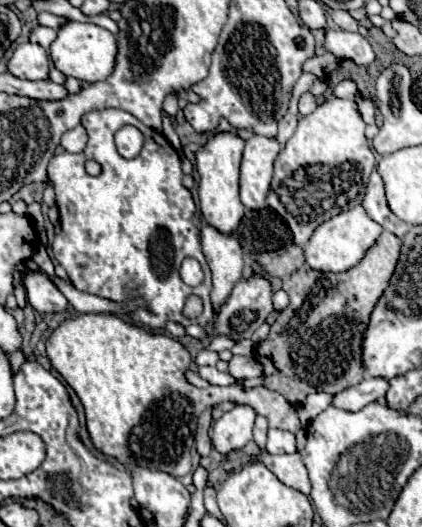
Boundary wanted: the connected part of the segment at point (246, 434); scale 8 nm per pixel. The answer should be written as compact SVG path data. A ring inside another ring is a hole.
M235 405L231 411L225 411L213 425L213 445L219 453L229 453L229 449L241 449L253 439L253 423L255 423L255 409L251 405Z

